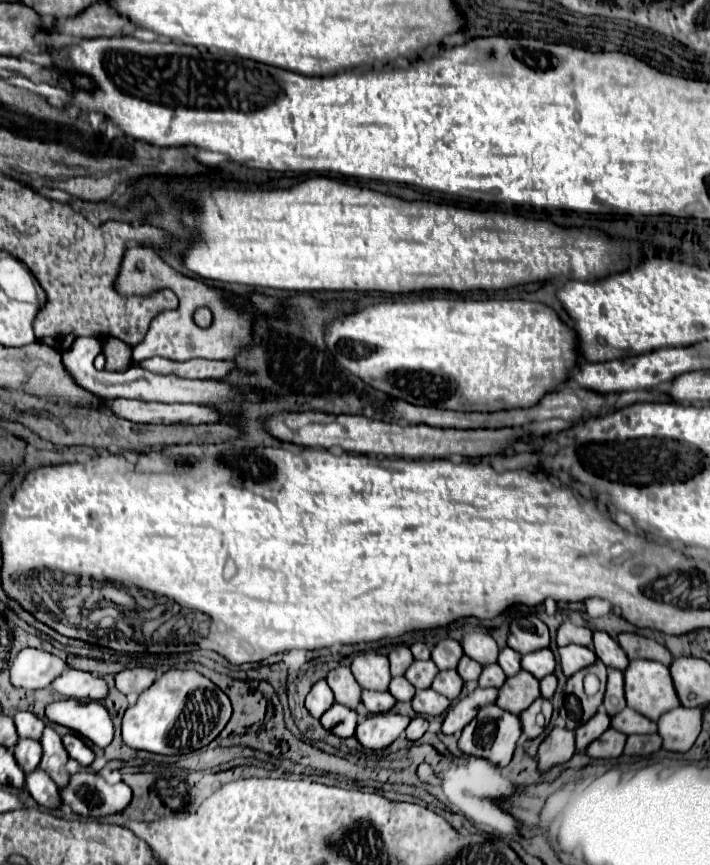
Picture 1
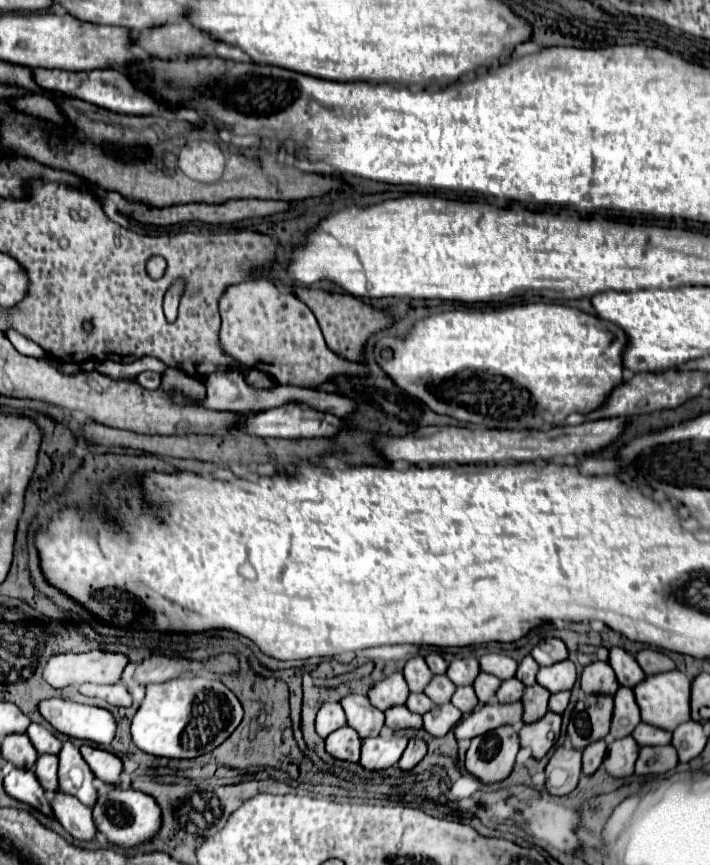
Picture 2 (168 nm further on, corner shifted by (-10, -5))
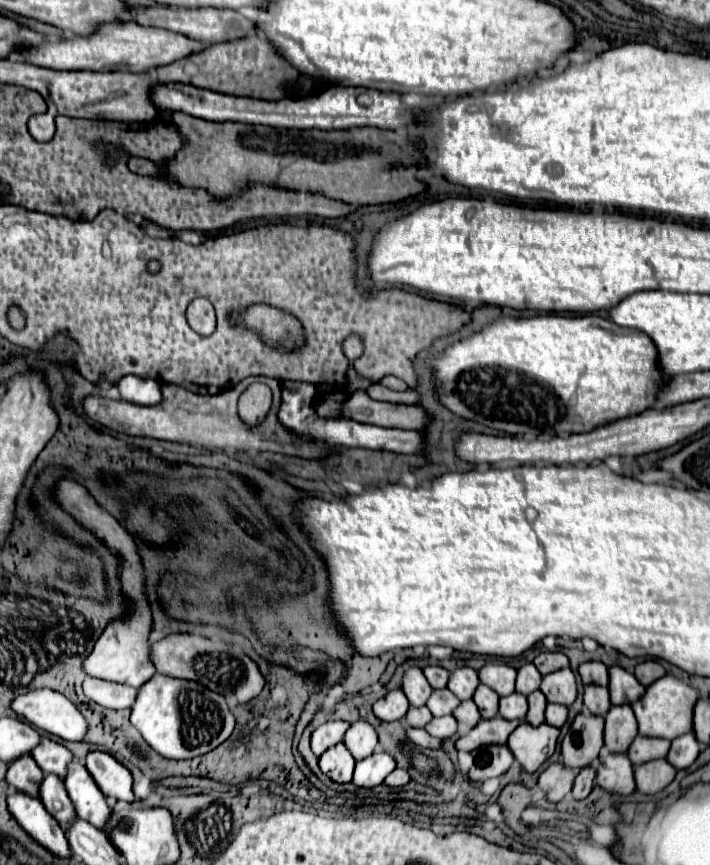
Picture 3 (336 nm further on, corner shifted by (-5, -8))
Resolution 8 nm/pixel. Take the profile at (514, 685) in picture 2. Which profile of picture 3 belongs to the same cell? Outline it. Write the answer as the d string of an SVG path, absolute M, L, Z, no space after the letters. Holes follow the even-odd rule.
M509 694L499 700L499 716L505 720L525 720L527 714L527 698L523 694Z

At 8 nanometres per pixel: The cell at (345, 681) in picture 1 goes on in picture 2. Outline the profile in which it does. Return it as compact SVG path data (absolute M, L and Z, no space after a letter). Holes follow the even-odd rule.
M348 695L342 699L342 707L348 717L348 725L360 735L360 739L378 737L384 727L384 713L378 711L368 697Z

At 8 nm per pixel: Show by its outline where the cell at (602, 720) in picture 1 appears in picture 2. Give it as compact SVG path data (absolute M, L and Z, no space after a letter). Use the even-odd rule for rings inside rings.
M598 741L598 743L590 743L590 747L586 747L582 751L582 773L584 775L594 775L596 769L600 767L602 759L606 753L606 741Z

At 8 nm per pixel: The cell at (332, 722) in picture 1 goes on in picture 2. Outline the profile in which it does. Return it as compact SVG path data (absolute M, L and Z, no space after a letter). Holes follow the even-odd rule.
M340 727L338 731L330 733L326 737L326 751L340 759L340 761L352 761L352 763L358 763L360 759L360 739L358 739L358 733L356 731L350 731L350 727Z

